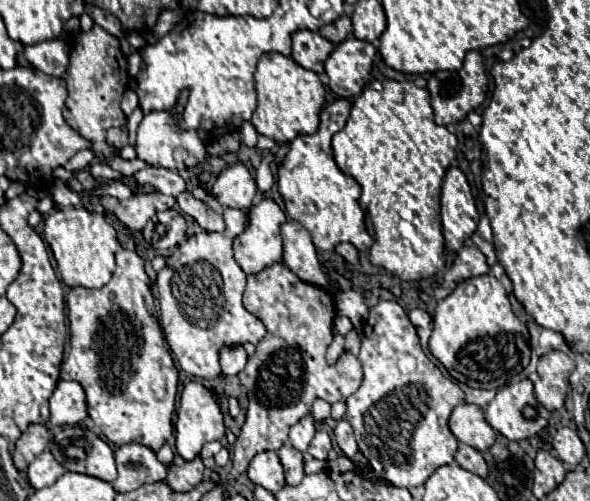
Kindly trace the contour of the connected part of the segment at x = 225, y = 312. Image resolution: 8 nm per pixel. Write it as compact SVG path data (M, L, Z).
M224 209L222 217L226 223L222 233L202 231L188 237L166 259L166 267L158 273L156 279L162 309L160 321L166 341L180 367L188 375L200 379L220 377L220 351L224 347L236 347L244 343L256 345L266 335L262 321L258 321L258 317L248 313L242 305L246 273L232 255L234 237L246 229L246 211Z

